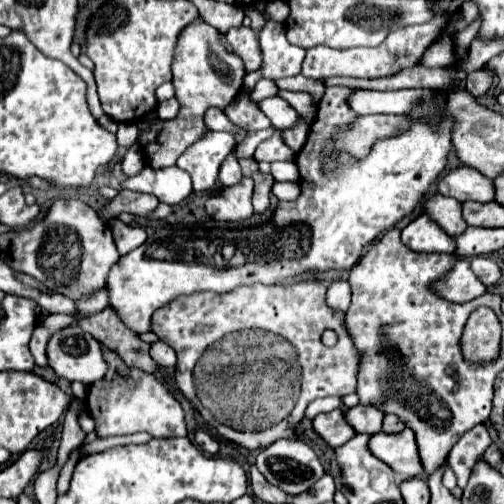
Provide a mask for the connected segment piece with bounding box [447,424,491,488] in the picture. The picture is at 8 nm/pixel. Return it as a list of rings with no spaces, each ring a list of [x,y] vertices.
[[[479,424],[479,426],[473,426],[471,430],[467,430],[467,434],[463,434],[459,438],[459,442],[451,448],[451,452],[447,456],[447,464],[457,474],[459,488],[465,488],[475,462],[483,456],[483,452],[487,450],[489,444],[491,444],[491,436],[489,436],[487,426]]]

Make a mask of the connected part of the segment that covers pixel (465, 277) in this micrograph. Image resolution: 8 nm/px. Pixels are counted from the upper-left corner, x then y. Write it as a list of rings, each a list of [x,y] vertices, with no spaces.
[[[461,258],[443,278],[439,278],[439,282],[431,284],[431,290],[435,294],[441,294],[443,300],[463,304],[485,294],[486,286],[478,278],[471,276],[469,262]]]

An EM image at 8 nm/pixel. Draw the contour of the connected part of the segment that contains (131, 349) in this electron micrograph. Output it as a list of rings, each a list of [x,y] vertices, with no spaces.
[[[109,306],[101,314],[81,318],[81,328],[109,350],[115,350],[127,366],[155,372],[157,364],[149,356],[149,344],[141,342],[139,336],[131,332]]]

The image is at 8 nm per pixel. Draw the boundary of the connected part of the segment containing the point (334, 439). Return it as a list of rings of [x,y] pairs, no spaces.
[[[333,410],[327,414],[319,414],[313,420],[315,432],[331,446],[331,448],[339,448],[343,446],[347,440],[351,440],[355,436],[355,430],[351,430],[351,426],[345,420],[345,412],[343,410]]]

